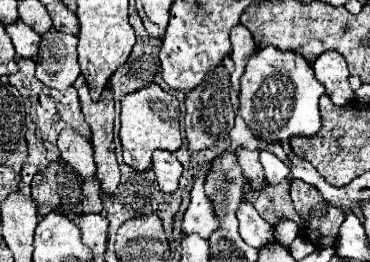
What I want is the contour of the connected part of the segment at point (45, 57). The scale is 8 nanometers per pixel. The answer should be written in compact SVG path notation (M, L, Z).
M48 31L42 35L36 61L36 79L46 87L64 91L70 87L78 75L78 55L76 55L78 37L58 31Z

